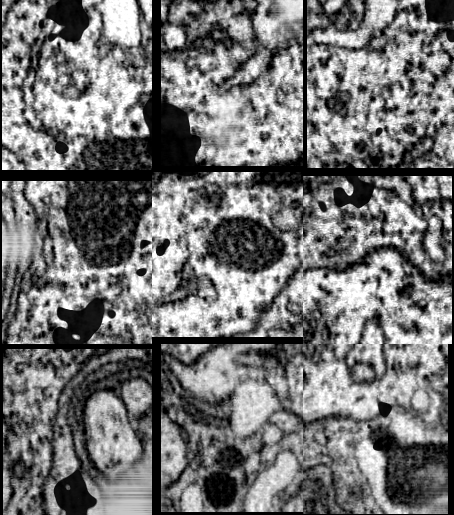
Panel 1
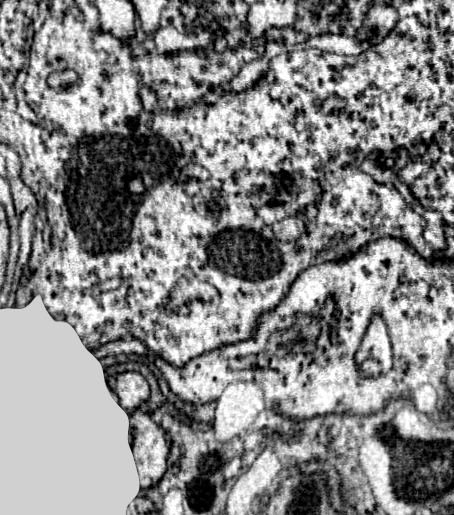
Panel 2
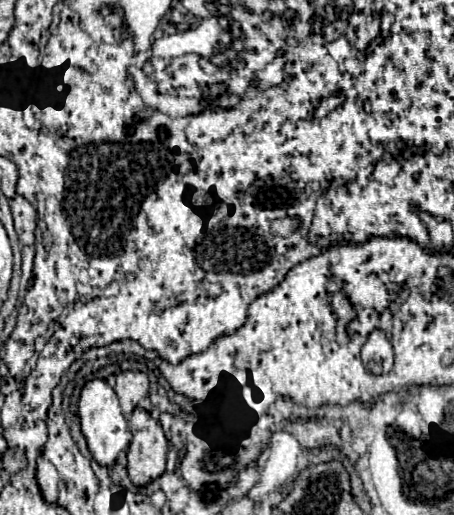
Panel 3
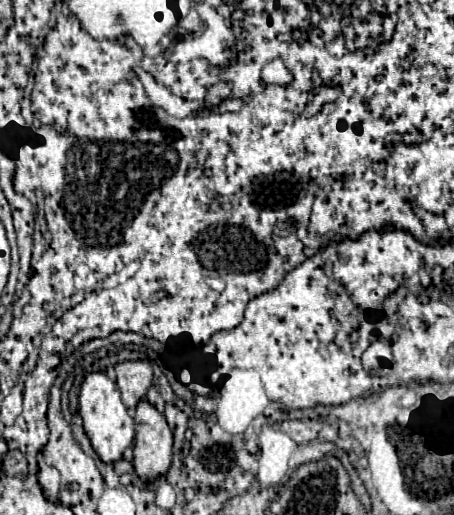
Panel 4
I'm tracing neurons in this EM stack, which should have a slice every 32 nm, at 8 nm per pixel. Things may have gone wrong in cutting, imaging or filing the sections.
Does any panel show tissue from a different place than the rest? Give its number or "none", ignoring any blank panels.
none

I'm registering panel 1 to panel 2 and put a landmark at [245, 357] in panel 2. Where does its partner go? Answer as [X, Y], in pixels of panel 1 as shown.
[253, 351]

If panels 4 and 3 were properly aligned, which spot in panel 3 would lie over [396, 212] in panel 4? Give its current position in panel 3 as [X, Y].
[401, 217]

